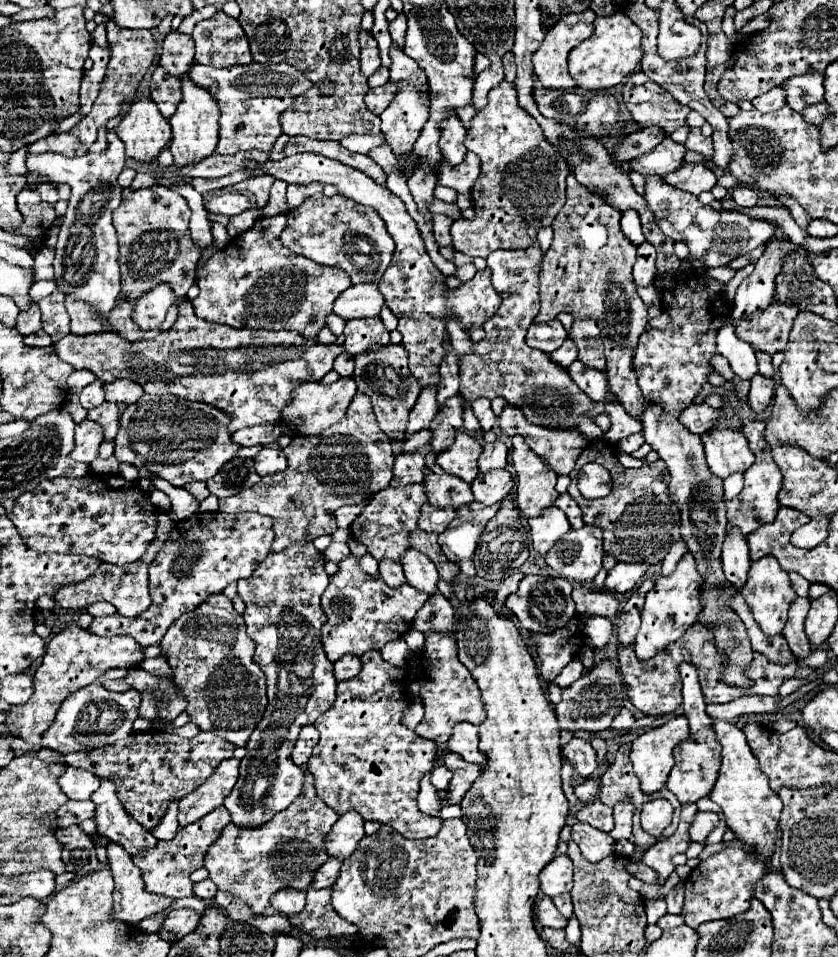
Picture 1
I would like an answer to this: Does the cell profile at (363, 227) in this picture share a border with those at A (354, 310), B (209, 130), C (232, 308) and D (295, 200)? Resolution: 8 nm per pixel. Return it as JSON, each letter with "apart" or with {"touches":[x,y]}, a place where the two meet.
{"A":{"touches":[365,283]},"B":"apart","C":{"touches":[290,250]},"D":{"touches":[305,201]}}

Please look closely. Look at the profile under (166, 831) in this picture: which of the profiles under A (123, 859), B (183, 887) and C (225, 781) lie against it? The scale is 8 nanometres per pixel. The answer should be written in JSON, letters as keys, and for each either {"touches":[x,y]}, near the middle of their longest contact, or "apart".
{"A":"apart","B":{"touches":[171,837]},"C":{"touches":[177,813]}}

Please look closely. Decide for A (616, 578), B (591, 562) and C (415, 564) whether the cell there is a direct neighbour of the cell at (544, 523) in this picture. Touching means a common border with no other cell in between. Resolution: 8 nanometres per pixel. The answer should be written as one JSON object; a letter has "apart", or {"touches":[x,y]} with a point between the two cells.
{"A":"apart","B":{"touches":[557,540]},"C":"apart"}

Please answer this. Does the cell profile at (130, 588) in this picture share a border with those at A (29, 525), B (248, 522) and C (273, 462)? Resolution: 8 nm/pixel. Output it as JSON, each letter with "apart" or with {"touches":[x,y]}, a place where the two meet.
{"A":{"touches":[145,549]},"B":{"touches":[148,591]},"C":"apart"}

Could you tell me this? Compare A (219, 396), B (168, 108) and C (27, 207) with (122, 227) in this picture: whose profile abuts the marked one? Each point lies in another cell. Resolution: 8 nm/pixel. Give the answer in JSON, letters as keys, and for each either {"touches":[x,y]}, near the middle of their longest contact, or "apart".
{"A":{"touches":[128,340]},"B":"apart","C":"apart"}

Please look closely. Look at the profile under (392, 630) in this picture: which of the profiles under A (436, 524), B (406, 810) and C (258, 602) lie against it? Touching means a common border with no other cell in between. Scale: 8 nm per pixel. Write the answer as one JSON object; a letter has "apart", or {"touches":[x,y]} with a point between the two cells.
{"A":"apart","B":{"touches":[369,651]},"C":{"touches":[324,622]}}

